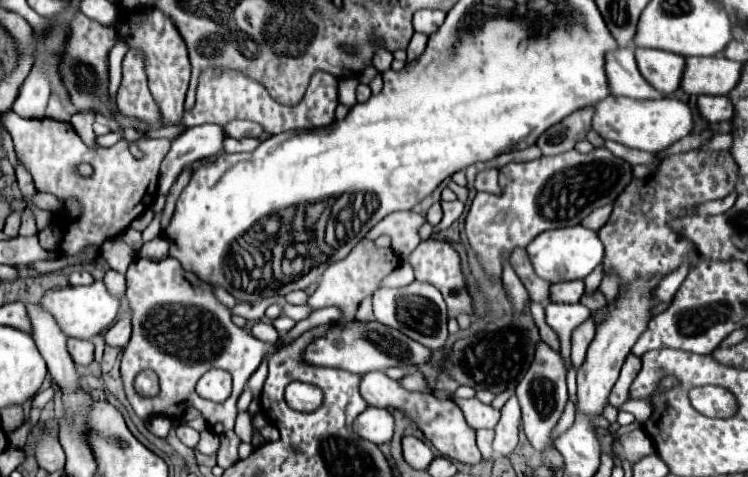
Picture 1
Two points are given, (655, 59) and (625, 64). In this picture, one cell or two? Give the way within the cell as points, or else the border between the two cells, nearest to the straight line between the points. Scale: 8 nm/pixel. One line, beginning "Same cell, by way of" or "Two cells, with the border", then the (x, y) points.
Two cells, with the border (635, 47), (636, 64), (642, 73), (642, 78), (645, 78), (648, 84), (653, 85), (658, 92), (665, 93), (665, 97)

